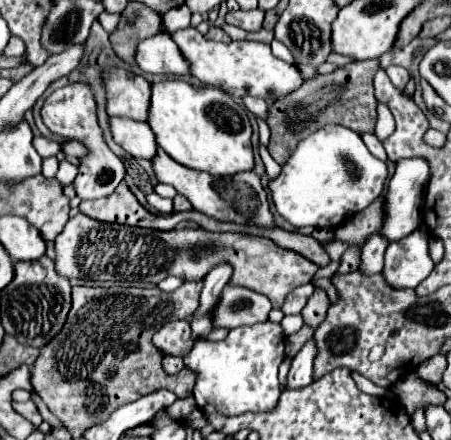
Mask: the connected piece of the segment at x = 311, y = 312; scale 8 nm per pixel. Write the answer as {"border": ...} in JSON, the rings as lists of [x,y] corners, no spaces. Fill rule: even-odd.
{"border":[[[314,288],[314,294],[310,296],[308,304],[300,312],[304,318],[304,324],[316,330],[322,324],[322,318],[326,318],[328,306],[330,306],[330,300],[328,300],[326,292],[322,288]]]}

